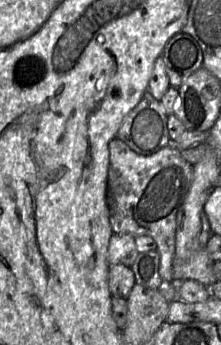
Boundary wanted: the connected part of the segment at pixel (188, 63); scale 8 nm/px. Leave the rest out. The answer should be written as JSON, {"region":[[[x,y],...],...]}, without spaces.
{"region":[[[177,33],[165,44],[161,54],[170,86],[178,89],[193,72],[203,67],[203,52],[198,42],[187,33]]]}

